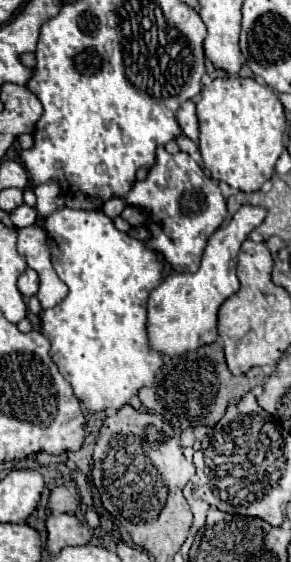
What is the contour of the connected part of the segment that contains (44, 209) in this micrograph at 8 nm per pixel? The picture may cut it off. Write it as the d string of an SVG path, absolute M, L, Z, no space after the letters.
M47 182L43 186L37 186L35 196L37 196L37 210L41 218L47 218L49 214L53 214L65 204L65 196L61 194L57 182Z

